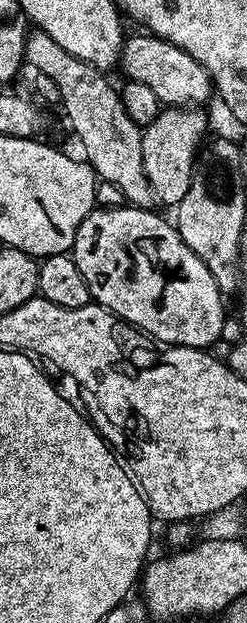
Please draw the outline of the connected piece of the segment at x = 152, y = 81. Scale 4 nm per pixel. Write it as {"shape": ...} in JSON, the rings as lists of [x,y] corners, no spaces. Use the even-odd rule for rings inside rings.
{"shape":[[[140,32],[134,38],[126,37],[121,43],[121,60],[119,70],[130,82],[147,84],[159,96],[166,107],[195,106],[200,107],[214,93],[213,81],[199,64],[199,60],[191,60],[183,48],[171,44],[166,38],[158,38],[148,32]]]}

